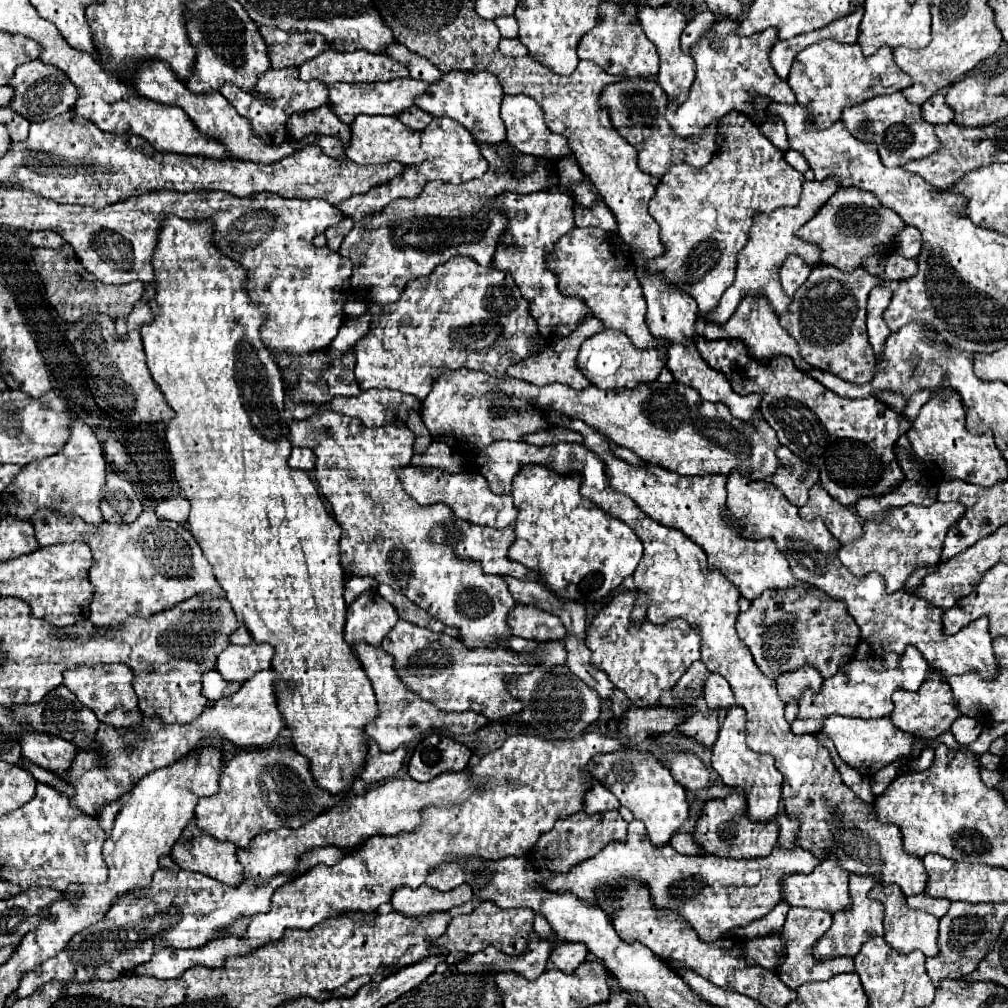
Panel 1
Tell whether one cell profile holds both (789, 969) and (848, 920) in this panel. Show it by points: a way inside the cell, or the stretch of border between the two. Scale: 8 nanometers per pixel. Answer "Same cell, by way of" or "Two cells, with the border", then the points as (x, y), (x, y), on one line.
Two cells, with the border (832, 915), (832, 926), (816, 942), (812, 950), (813, 957), (818, 960), (831, 960), (837, 957), (853, 959)

